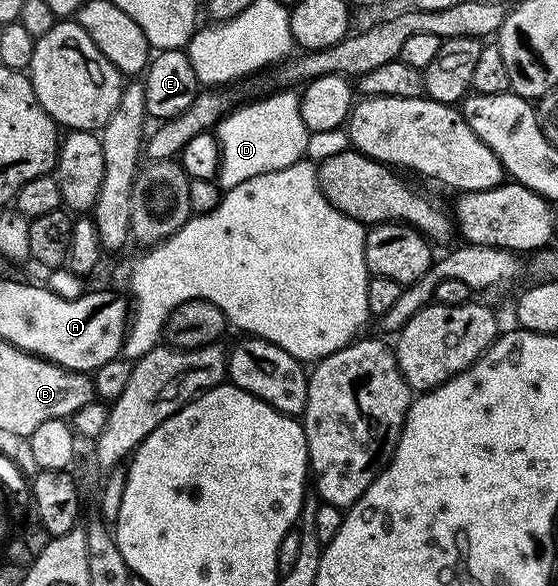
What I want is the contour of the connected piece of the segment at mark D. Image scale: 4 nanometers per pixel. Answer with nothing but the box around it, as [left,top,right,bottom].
[215,89,311,189]

